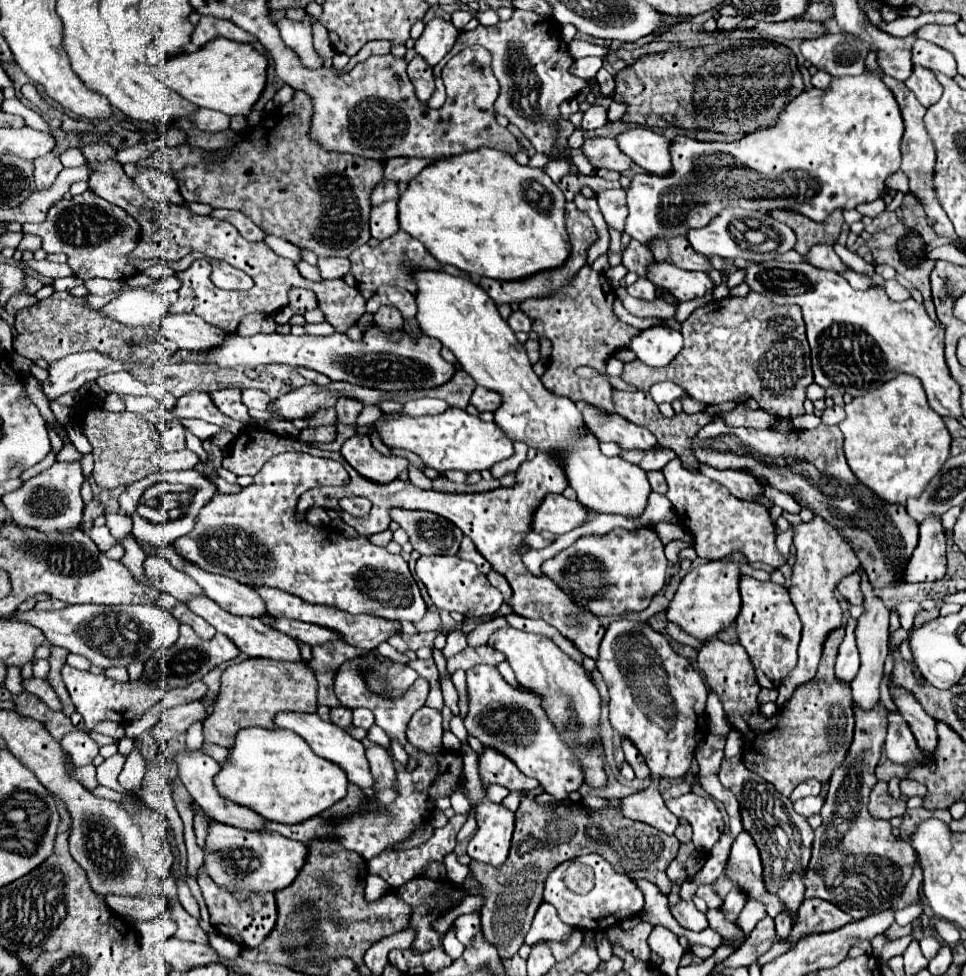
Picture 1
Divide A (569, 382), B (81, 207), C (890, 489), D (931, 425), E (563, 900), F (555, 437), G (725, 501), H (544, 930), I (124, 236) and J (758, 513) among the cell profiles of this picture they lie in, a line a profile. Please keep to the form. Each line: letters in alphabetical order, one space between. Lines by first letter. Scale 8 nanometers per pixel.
A
B I
C D
E
F
G J
H

